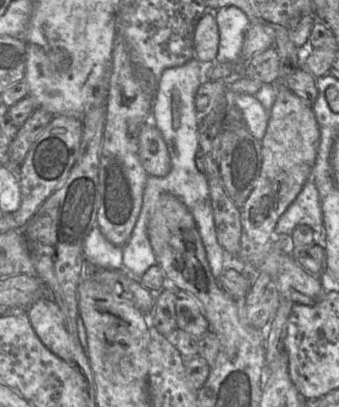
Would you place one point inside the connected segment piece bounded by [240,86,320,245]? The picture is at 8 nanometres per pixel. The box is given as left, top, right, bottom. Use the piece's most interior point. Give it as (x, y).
(289, 147)

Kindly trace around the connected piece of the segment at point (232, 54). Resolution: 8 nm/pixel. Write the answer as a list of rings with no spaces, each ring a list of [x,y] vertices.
[[[226,6],[214,11],[216,21],[219,28],[219,49],[215,62],[218,63],[233,63],[240,65],[243,62],[242,54],[239,50],[242,49],[243,41],[247,30],[250,27],[250,20],[247,15],[235,6]]]

